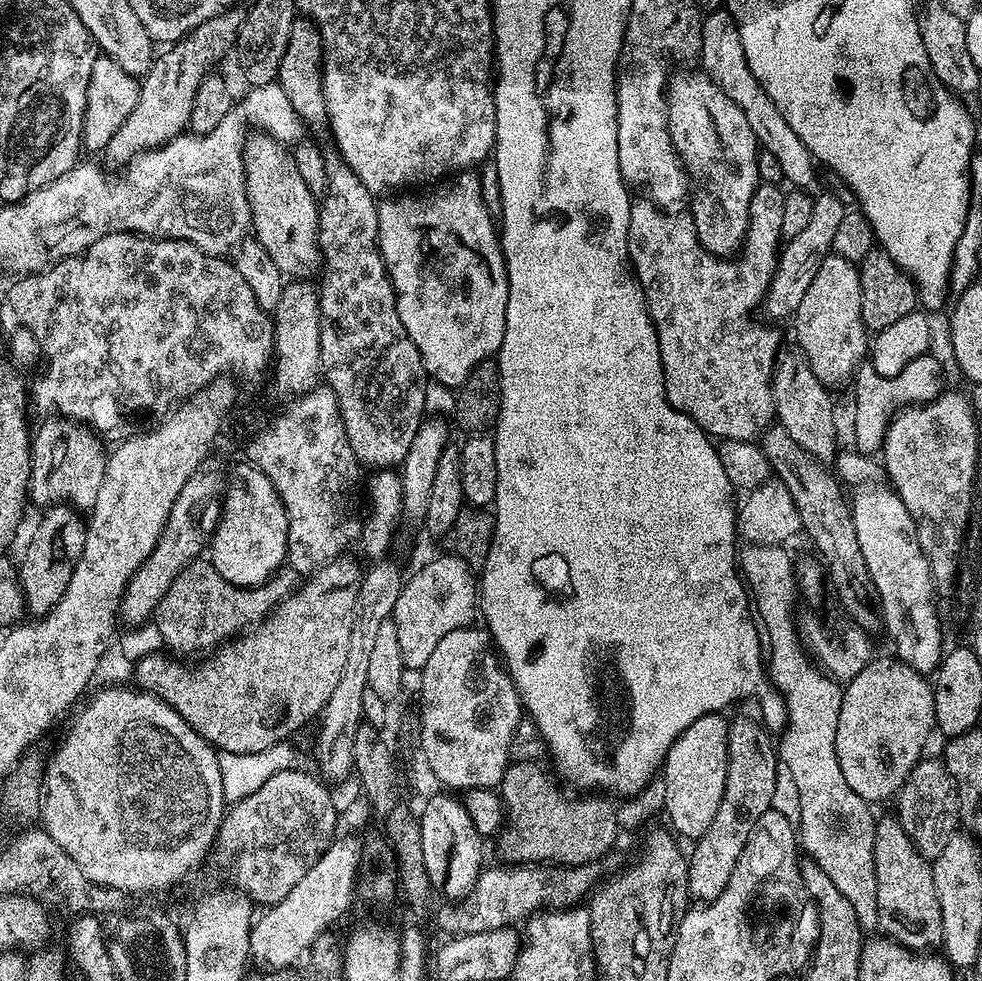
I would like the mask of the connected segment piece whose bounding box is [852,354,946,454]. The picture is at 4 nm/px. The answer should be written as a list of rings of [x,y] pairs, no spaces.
[[[932,354],[914,358],[914,362],[910,362],[902,374],[894,374],[894,378],[882,378],[871,362],[865,362],[856,369],[855,384],[856,409],[852,412],[852,436],[856,439],[855,451],[865,454],[876,454],[883,449],[888,424],[901,408],[927,404],[929,400],[938,398],[946,388],[944,368]]]

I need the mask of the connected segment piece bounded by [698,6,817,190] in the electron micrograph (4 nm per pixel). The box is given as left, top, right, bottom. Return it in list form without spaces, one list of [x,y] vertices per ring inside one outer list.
[[[721,6],[715,12],[709,12],[703,17],[700,29],[702,46],[698,60],[699,63],[704,63],[701,64],[703,71],[708,73],[708,77],[732,102],[737,103],[738,110],[746,114],[746,122],[750,122],[750,130],[754,130],[757,145],[774,154],[774,158],[778,158],[778,166],[782,166],[785,181],[789,185],[792,183],[791,187],[796,190],[811,189],[817,168],[814,157],[802,142],[802,138],[798,138],[798,134],[790,130],[790,122],[782,118],[778,106],[770,102],[770,94],[762,90],[758,78],[754,78],[746,62],[746,50],[742,50],[742,34],[738,34],[736,19],[731,16],[727,8]]]

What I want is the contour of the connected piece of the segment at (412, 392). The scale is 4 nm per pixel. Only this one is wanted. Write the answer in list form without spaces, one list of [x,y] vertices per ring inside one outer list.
[[[332,150],[324,157],[326,170],[326,182],[328,189],[323,199],[319,201],[320,229],[318,230],[318,242],[320,243],[320,259],[322,261],[322,275],[319,277],[318,291],[320,294],[320,371],[327,387],[332,389],[332,393],[338,398],[340,407],[340,417],[346,426],[346,434],[350,446],[354,450],[356,459],[361,465],[372,470],[392,470],[404,463],[406,450],[410,450],[410,442],[414,442],[414,434],[418,434],[420,421],[425,419],[424,403],[428,400],[428,384],[424,363],[410,338],[406,334],[406,326],[402,326],[402,318],[398,318],[396,309],[396,291],[392,285],[392,279],[388,277],[388,268],[384,264],[384,259],[380,253],[380,243],[378,242],[378,200],[374,193],[365,186],[350,170],[350,166],[343,160],[340,153]]]

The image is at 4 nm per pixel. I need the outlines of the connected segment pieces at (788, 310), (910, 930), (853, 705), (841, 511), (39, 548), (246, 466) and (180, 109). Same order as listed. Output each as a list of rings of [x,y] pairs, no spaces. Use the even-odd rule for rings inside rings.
[[[832,196],[815,197],[814,211],[810,214],[809,224],[803,228],[802,234],[797,234],[781,247],[776,273],[762,301],[762,312],[769,316],[765,316],[769,321],[780,322],[776,320],[784,320],[787,316],[789,319],[796,313],[798,305],[806,295],[806,290],[810,287],[810,282],[814,282],[822,262],[832,252],[834,234],[838,231],[838,225],[842,222],[845,211],[846,205]]]
[[[895,815],[884,816],[875,821],[874,862],[876,876],[876,895],[878,897],[879,929],[889,939],[912,951],[930,952],[941,945],[942,910],[938,903],[937,890],[931,861],[926,859],[916,848],[906,830],[900,825]]]
[[[889,654],[882,658],[873,657],[854,679],[847,681],[843,689],[838,729],[835,731],[835,753],[842,778],[850,790],[870,804],[888,797],[891,799],[899,791],[909,772],[923,759],[930,732],[935,729],[932,684],[923,673],[914,670],[909,664],[902,663],[899,657]]]
[[[773,426],[768,428],[765,430],[764,435],[760,437],[758,443],[760,445],[760,449],[766,454],[768,465],[772,467],[775,479],[781,480],[781,482],[786,486],[786,490],[790,490],[790,498],[794,502],[796,513],[800,519],[799,527],[801,529],[805,528],[805,530],[808,531],[808,536],[810,539],[812,539],[813,546],[817,548],[815,551],[818,553],[819,559],[826,565],[827,581],[831,584],[831,587],[833,584],[837,596],[840,598],[845,610],[848,611],[849,618],[852,619],[849,621],[851,621],[855,627],[862,628],[869,634],[876,634],[876,631],[879,633],[882,628],[882,621],[880,619],[880,613],[878,611],[877,605],[874,603],[876,600],[876,587],[870,578],[870,570],[866,570],[866,557],[864,557],[862,554],[860,543],[858,543],[858,533],[854,531],[854,518],[852,517],[849,497],[847,495],[844,497],[843,490],[845,491],[845,489],[842,487],[840,480],[837,479],[835,471],[833,471],[833,469],[829,467],[825,461],[814,458],[814,454],[810,454],[810,450],[802,450],[802,446],[798,446],[798,442],[794,442],[794,438],[790,438],[790,434],[786,434],[786,430],[782,427]]]
[[[59,503],[49,507],[36,524],[32,537],[28,540],[28,549],[24,557],[18,560],[20,587],[24,590],[24,602],[29,613],[41,618],[55,606],[66,594],[71,575],[74,574],[75,564],[82,556],[86,543],[86,520],[75,507],[67,503]]]
[[[243,462],[233,472],[226,476],[226,487],[222,493],[222,515],[220,524],[210,541],[212,557],[210,563],[226,582],[230,582],[239,588],[258,588],[267,584],[281,568],[285,567],[288,559],[288,519],[286,510],[282,506],[282,498],[278,490],[274,490],[274,482],[262,474],[256,465],[251,462]]]
[[[233,6],[226,12],[202,22],[190,35],[177,40],[175,44],[165,47],[164,53],[157,55],[152,66],[140,80],[138,106],[130,110],[130,116],[122,126],[118,126],[118,134],[110,138],[106,156],[123,166],[133,160],[140,152],[148,152],[152,148],[161,148],[168,140],[181,135],[188,128],[190,110],[194,110],[194,94],[198,94],[198,86],[213,71],[212,68],[224,55],[231,53],[236,46],[236,35],[244,20],[244,12]]]

